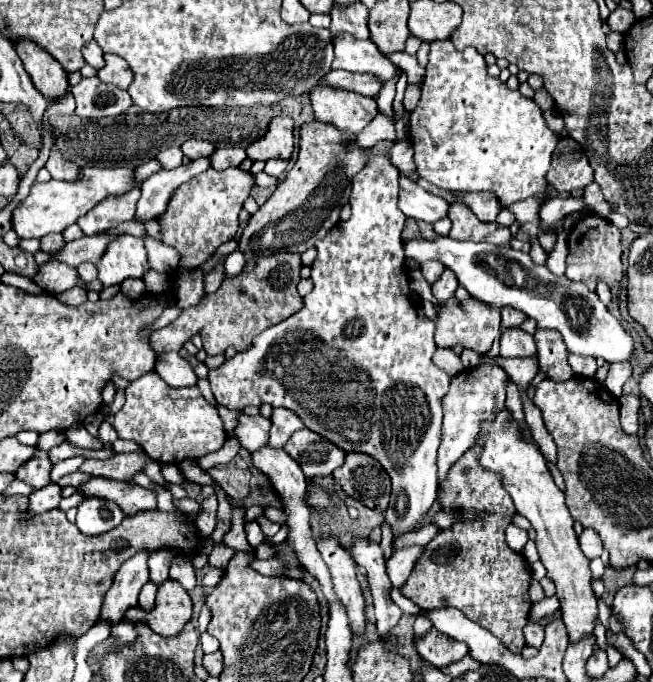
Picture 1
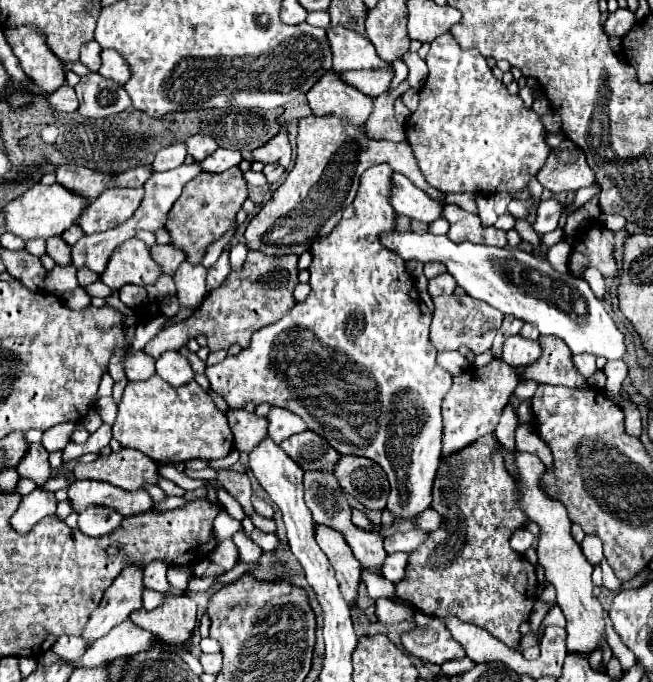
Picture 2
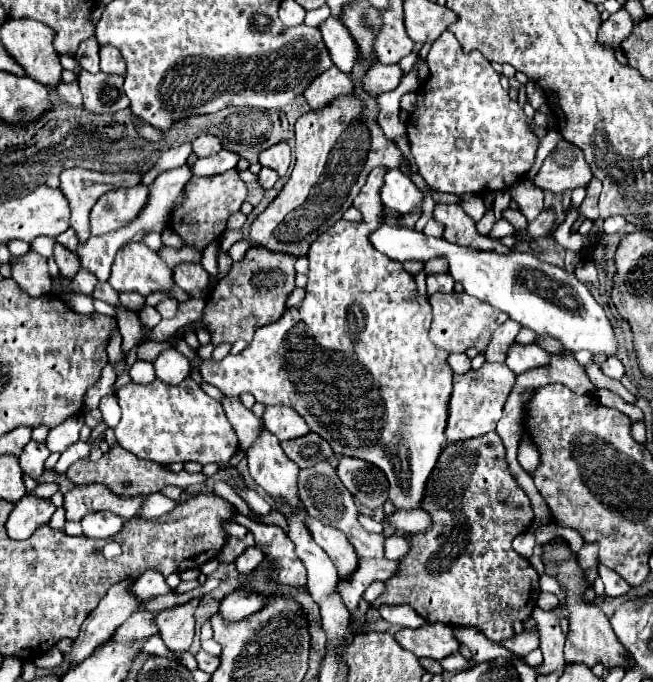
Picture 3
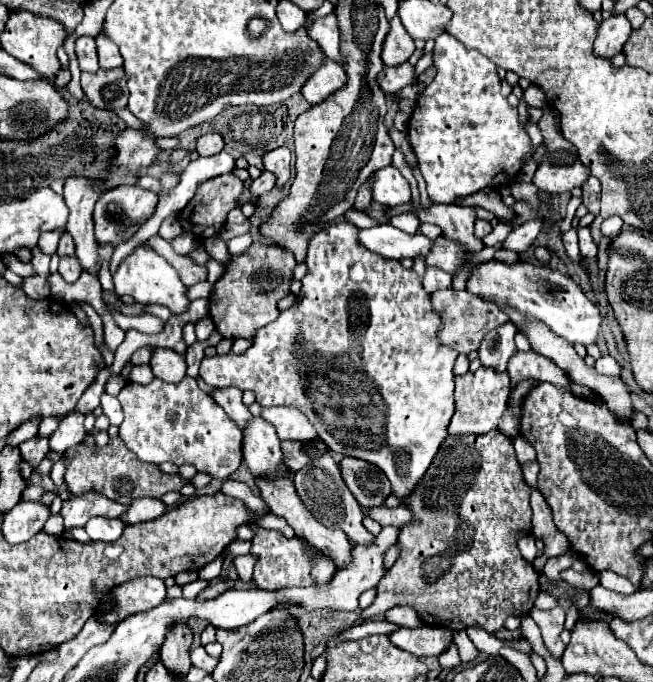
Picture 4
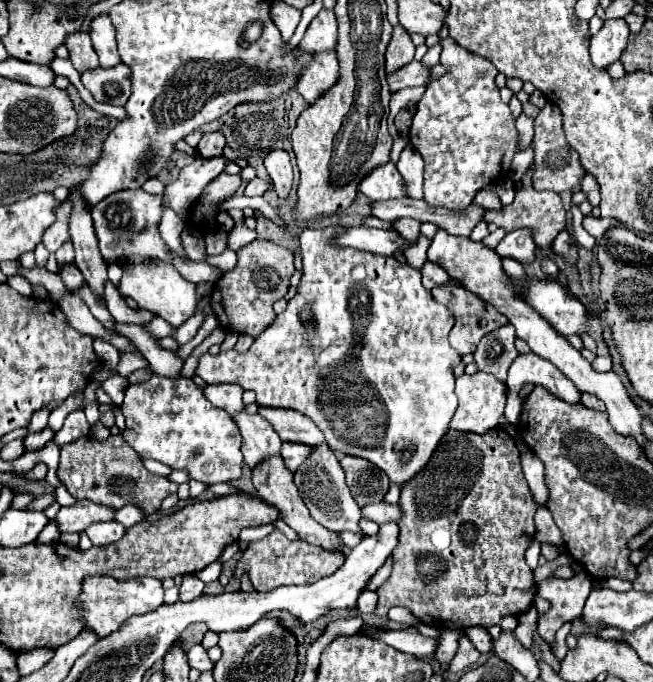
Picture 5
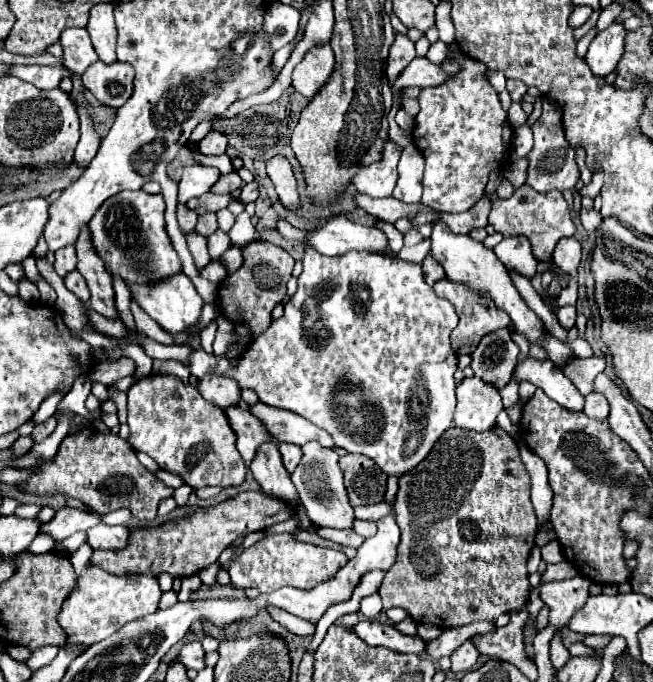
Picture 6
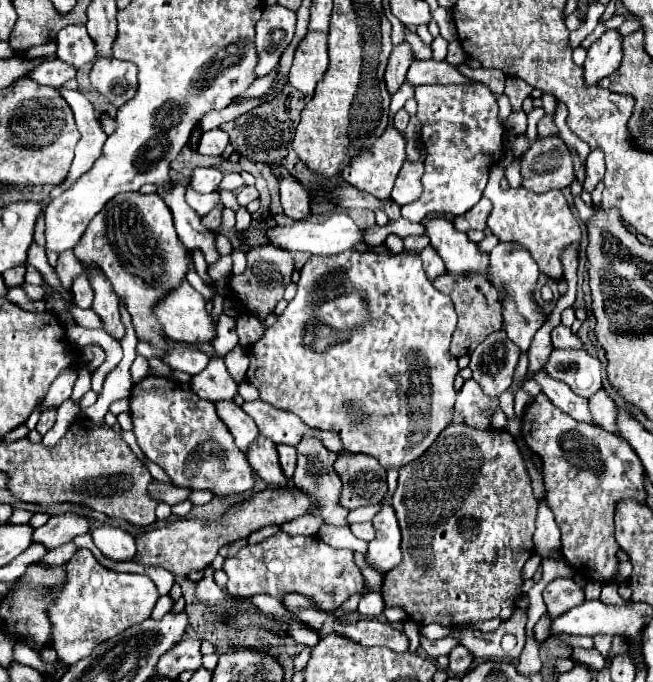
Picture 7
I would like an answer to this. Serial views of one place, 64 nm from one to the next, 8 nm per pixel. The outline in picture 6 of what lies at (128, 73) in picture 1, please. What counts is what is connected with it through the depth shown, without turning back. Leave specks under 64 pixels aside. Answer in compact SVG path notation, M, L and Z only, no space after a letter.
M98 4L90 10L88 34L92 38L98 58L106 64L116 62L116 24L114 24L114 4Z

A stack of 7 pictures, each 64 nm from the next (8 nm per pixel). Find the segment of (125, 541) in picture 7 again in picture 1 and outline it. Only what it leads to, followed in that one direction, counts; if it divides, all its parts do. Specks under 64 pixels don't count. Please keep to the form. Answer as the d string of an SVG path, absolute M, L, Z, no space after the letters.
M86 498L78 506L76 526L88 536L96 536L116 528L122 520L124 520L124 512L114 502L102 498Z

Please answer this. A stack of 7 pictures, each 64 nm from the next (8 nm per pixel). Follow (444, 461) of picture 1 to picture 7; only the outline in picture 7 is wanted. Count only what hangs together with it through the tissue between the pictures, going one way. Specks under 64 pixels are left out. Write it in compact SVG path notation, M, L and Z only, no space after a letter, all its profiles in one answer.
M466 380L462 390L458 392L456 404L454 408L458 412L462 412L464 420L468 426L474 426L478 430L484 430L490 426L490 414L498 408L498 400L496 398L488 398L482 390L480 384L476 380Z

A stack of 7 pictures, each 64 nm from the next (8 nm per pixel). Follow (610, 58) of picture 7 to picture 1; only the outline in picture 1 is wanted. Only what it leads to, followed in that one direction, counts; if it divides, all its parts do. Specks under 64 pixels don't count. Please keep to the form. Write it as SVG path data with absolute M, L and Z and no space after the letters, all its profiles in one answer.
M618 6L618 8L608 16L608 20L606 20L606 24L610 26L610 30L612 30L612 32L620 32L620 34L628 32L634 22L636 22L636 18L634 18L632 10L624 10L624 8L620 8L620 6Z

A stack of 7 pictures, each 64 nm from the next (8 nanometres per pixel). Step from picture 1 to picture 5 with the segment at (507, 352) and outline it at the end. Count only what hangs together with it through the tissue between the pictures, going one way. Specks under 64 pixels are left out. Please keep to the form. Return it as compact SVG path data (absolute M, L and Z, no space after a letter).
M520 354L510 370L508 370L508 402L506 402L506 418L510 424L518 424L520 418L520 398L518 398L518 390L526 384L538 384L544 386L550 394L554 394L556 398L562 398L568 404L580 404L580 390L574 386L572 380L568 380L564 374L560 374L560 370L556 370L556 366L552 366L552 362L540 358L538 354Z

